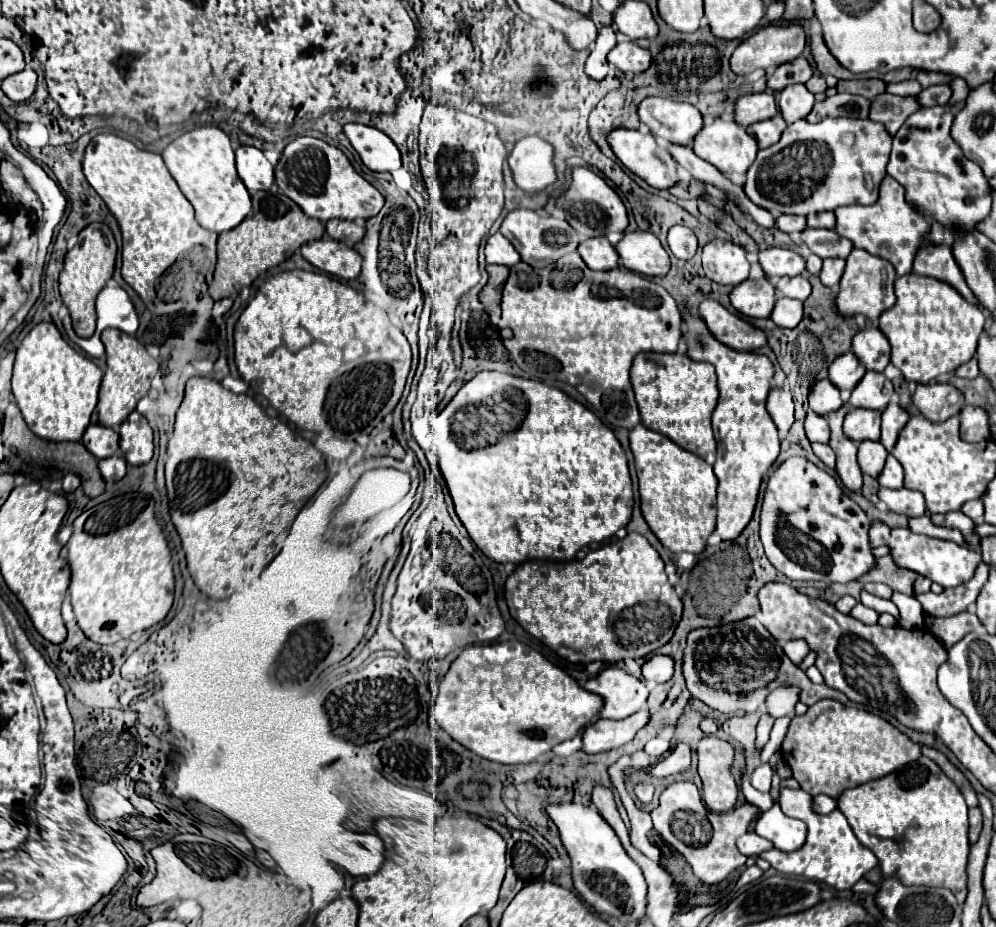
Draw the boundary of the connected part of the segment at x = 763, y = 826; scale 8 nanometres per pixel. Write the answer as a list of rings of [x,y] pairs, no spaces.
[[[779,803],[759,817],[755,833],[773,841],[773,845],[781,851],[793,851],[793,847],[799,849],[805,843],[803,823],[785,817]]]

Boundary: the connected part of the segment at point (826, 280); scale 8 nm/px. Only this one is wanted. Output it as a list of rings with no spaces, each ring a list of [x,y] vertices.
[[[823,259],[823,267],[821,267],[821,273],[819,273],[821,283],[827,285],[827,287],[835,287],[837,281],[841,279],[843,267],[845,267],[843,259]]]

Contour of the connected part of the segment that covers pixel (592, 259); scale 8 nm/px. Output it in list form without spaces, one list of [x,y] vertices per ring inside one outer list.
[[[593,237],[579,245],[579,255],[593,271],[611,271],[619,267],[619,255],[607,237]]]

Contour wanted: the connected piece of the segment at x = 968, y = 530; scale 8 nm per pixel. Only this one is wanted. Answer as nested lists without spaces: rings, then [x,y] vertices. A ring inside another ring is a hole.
[[[951,511],[951,513],[945,513],[945,515],[931,515],[931,521],[933,525],[941,525],[941,527],[957,527],[959,531],[965,533],[967,539],[971,539],[969,543],[975,543],[975,535],[973,535],[973,521],[961,513],[961,511]]]

